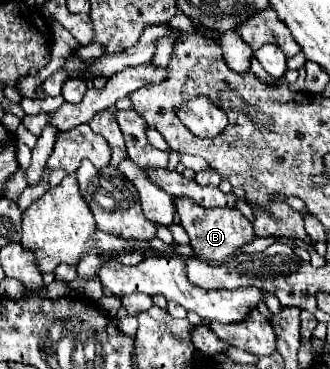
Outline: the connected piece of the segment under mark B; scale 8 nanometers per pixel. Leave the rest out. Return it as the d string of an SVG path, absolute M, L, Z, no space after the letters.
M178 197L174 201L174 205L176 205L178 217L180 217L180 225L184 227L184 231L190 237L192 249L204 261L214 261L214 263L220 261L222 263L230 255L234 255L240 245L244 245L244 243L248 243L248 241L254 239L254 229L250 225L250 221L238 209L228 209L228 207L206 209L206 207L196 205L188 197Z

